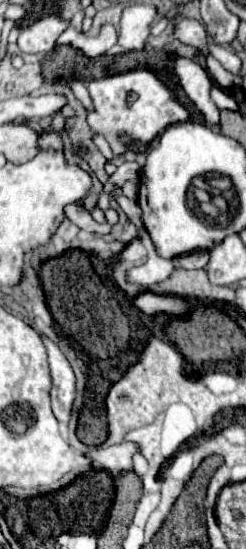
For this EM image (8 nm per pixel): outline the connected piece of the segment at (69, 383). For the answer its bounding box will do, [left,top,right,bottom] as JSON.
[43,336,75,420]

